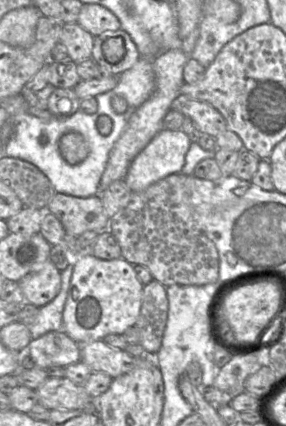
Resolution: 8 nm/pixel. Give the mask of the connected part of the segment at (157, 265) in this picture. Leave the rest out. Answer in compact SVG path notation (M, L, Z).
M175 173L168 175L167 177L153 183L143 191L133 192L131 194L128 204L114 215L110 219L108 230L116 237L119 242L122 258L131 263L132 265L143 265L152 274L154 280L160 282L165 287L170 285L206 285L213 283L218 279L219 272L219 255L217 248L212 240L210 240L206 234L200 229L198 223L195 220L195 212L191 201L191 190L190 190L190 177L183 173Z

